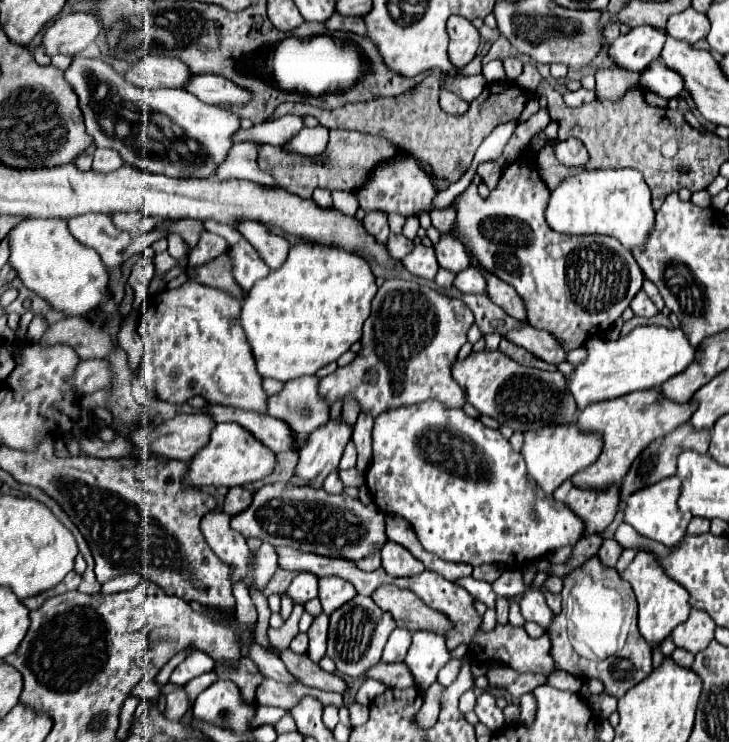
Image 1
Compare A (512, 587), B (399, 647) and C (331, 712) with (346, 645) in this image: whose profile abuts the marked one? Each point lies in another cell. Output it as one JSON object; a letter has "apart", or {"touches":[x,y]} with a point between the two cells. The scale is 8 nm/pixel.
{"A":"apart","B":{"touches":[386,642]},"C":"apart"}

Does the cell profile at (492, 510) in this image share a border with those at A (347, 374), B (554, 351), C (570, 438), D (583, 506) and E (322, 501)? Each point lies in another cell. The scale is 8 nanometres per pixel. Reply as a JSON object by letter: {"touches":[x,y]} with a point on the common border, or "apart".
{"A":{"touches":[419,403]},"B":"apart","C":{"touches":[531,477]},"D":{"touches":[572,511]},"E":{"touches":[379,508]}}

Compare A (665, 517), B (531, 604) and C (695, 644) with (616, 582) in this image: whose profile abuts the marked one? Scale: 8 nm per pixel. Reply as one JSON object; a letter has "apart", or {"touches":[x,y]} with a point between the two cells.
{"A":"apart","B":{"touches":[550,622]},"C":"apart"}

